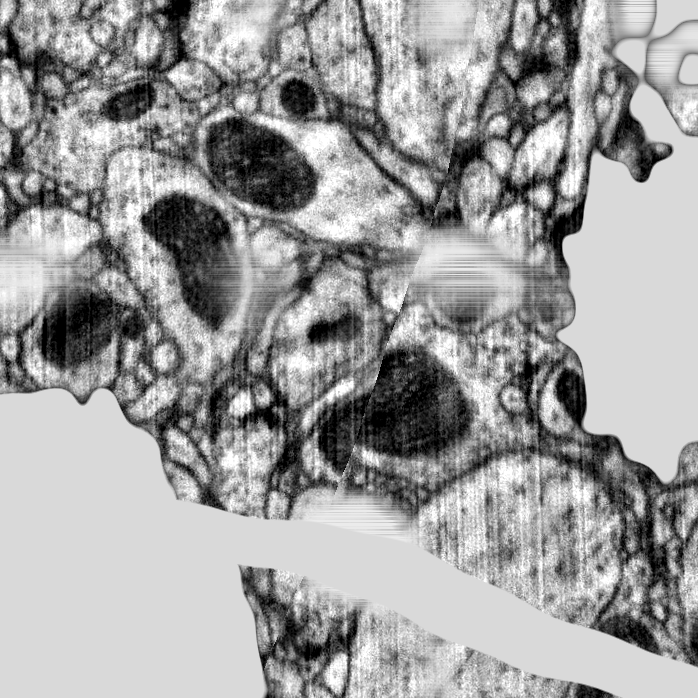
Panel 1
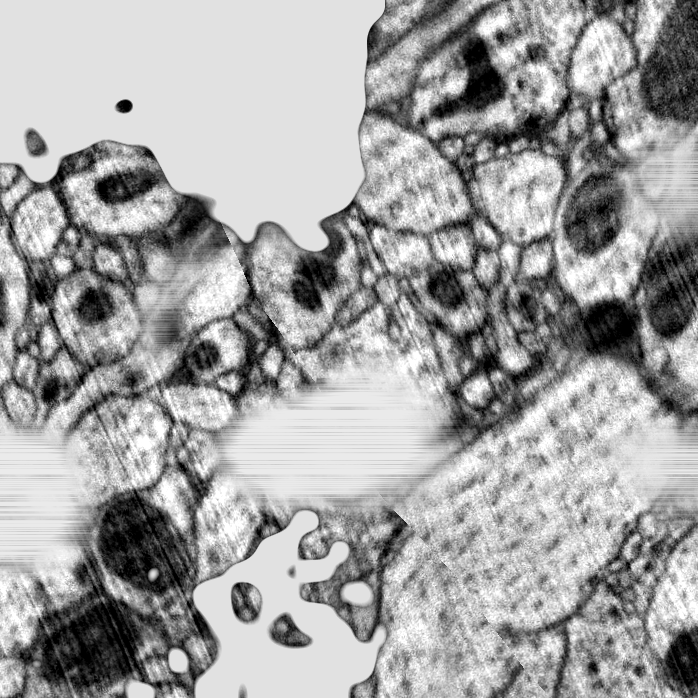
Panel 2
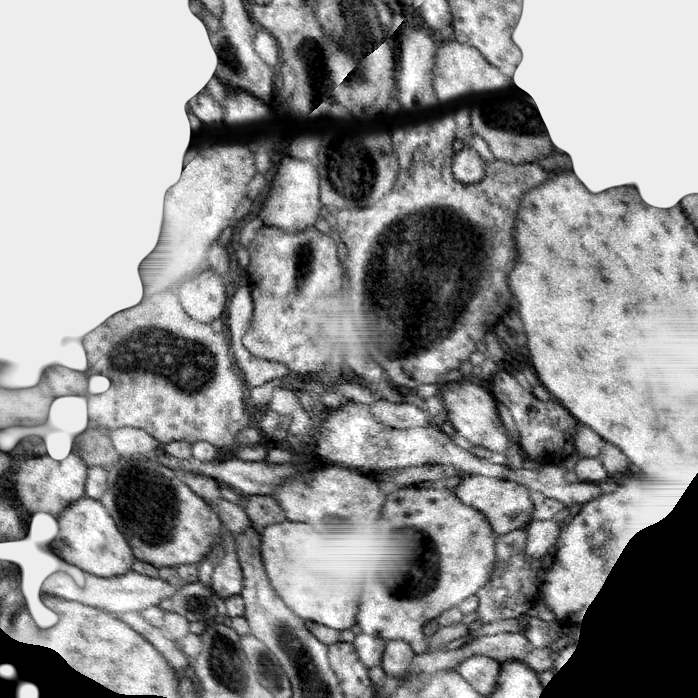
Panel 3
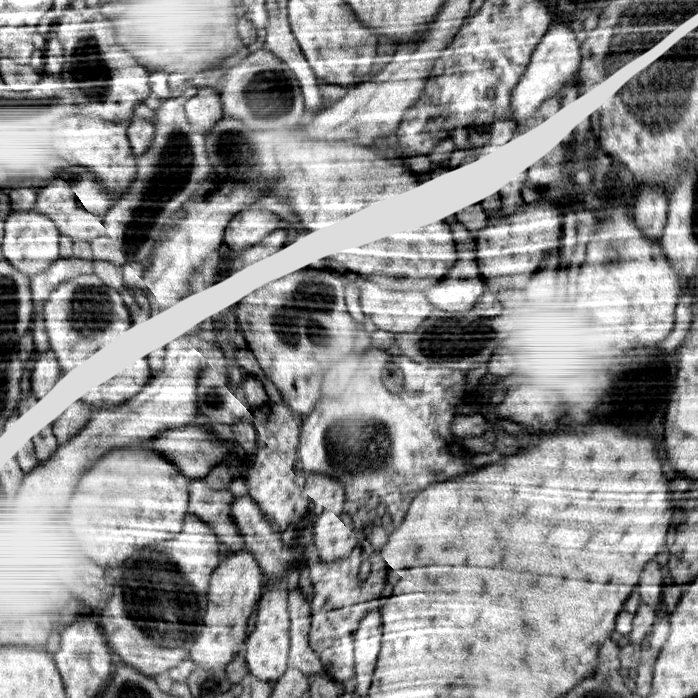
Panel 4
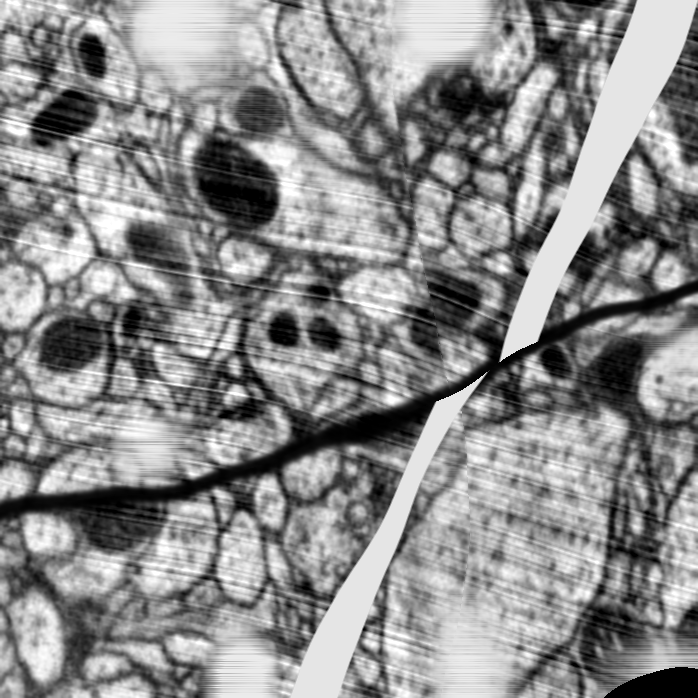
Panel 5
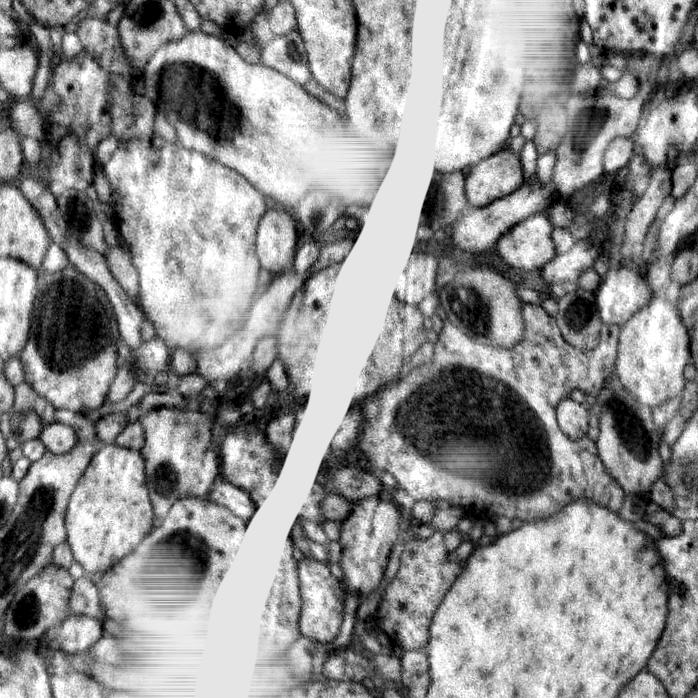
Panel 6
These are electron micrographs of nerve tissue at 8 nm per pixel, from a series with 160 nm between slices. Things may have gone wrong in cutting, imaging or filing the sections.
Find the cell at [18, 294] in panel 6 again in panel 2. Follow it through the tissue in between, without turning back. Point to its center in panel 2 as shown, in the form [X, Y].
[38, 225]

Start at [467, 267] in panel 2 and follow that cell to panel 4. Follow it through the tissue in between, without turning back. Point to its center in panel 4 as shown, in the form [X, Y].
[462, 290]

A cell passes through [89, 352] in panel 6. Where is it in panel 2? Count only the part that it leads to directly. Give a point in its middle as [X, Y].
[97, 319]

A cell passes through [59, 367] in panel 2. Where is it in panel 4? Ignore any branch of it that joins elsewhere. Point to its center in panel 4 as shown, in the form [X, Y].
[76, 416]

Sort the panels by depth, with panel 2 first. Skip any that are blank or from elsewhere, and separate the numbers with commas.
2, 4, 5, 1, 3, 6

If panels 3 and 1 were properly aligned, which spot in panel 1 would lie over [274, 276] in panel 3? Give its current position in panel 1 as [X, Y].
[328, 310]

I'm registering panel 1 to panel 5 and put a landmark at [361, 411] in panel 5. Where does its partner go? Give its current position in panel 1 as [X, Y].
[356, 391]

